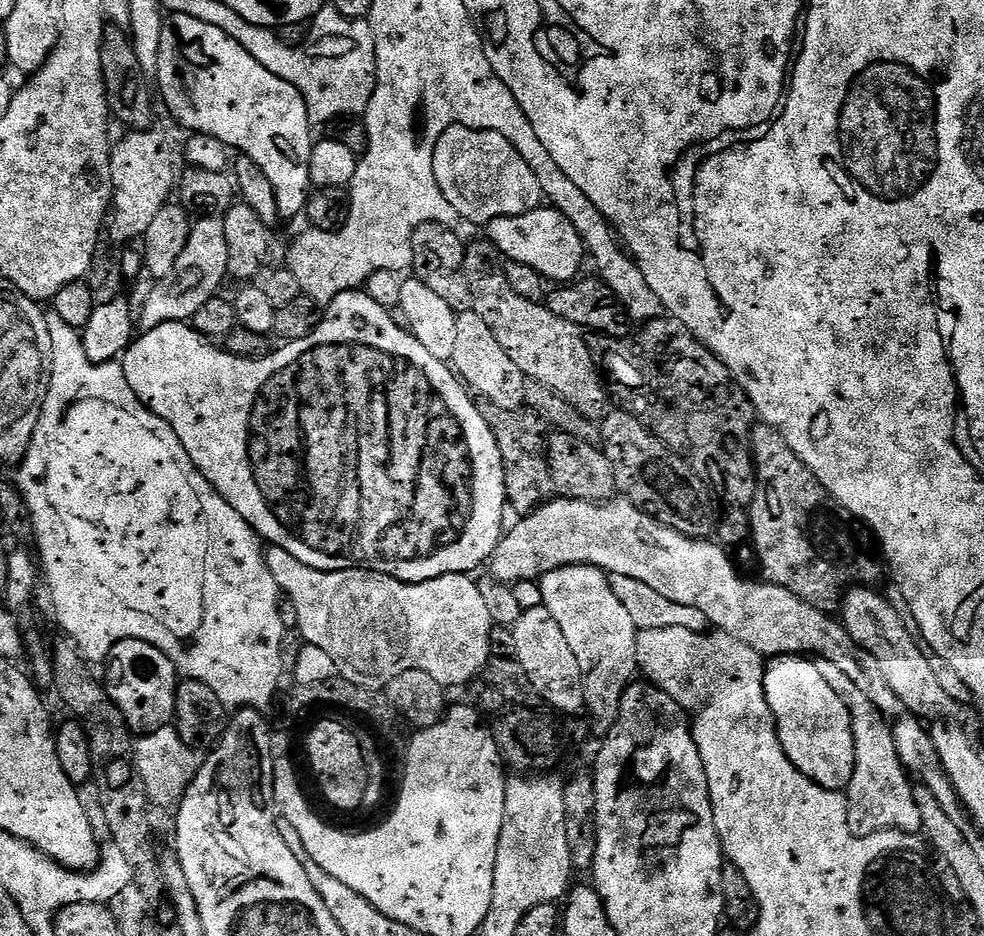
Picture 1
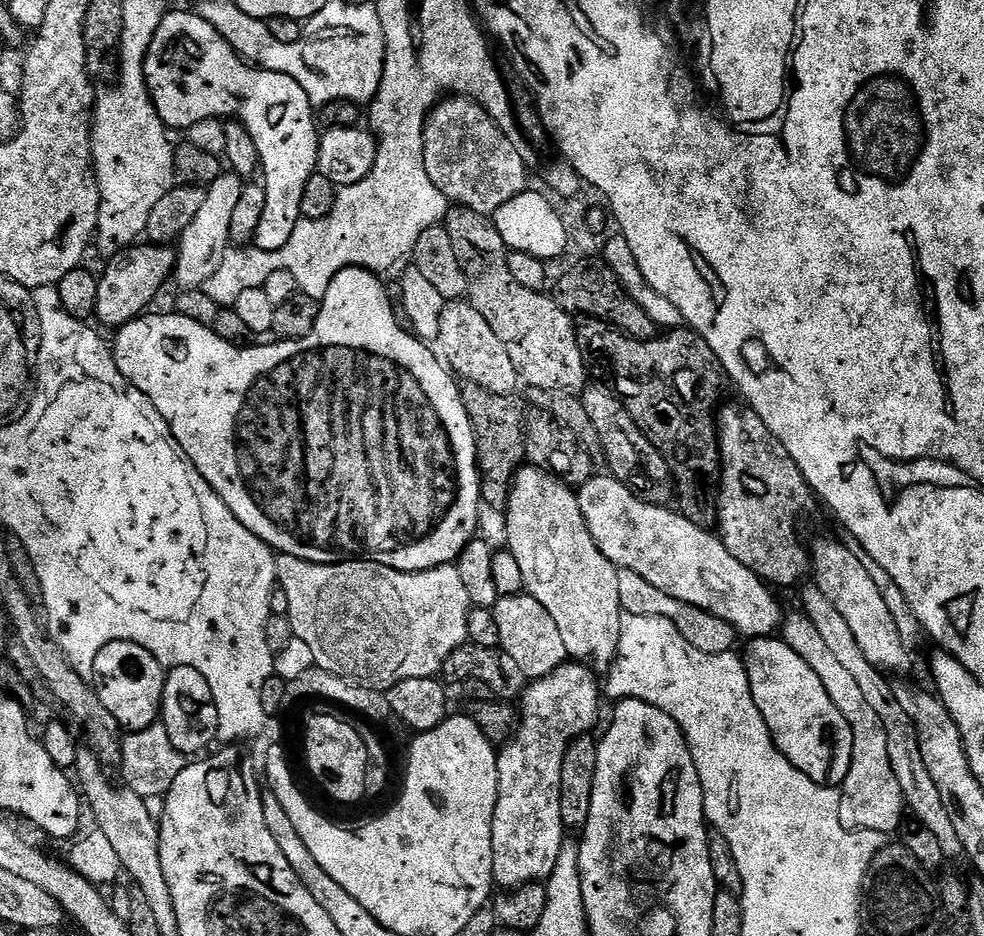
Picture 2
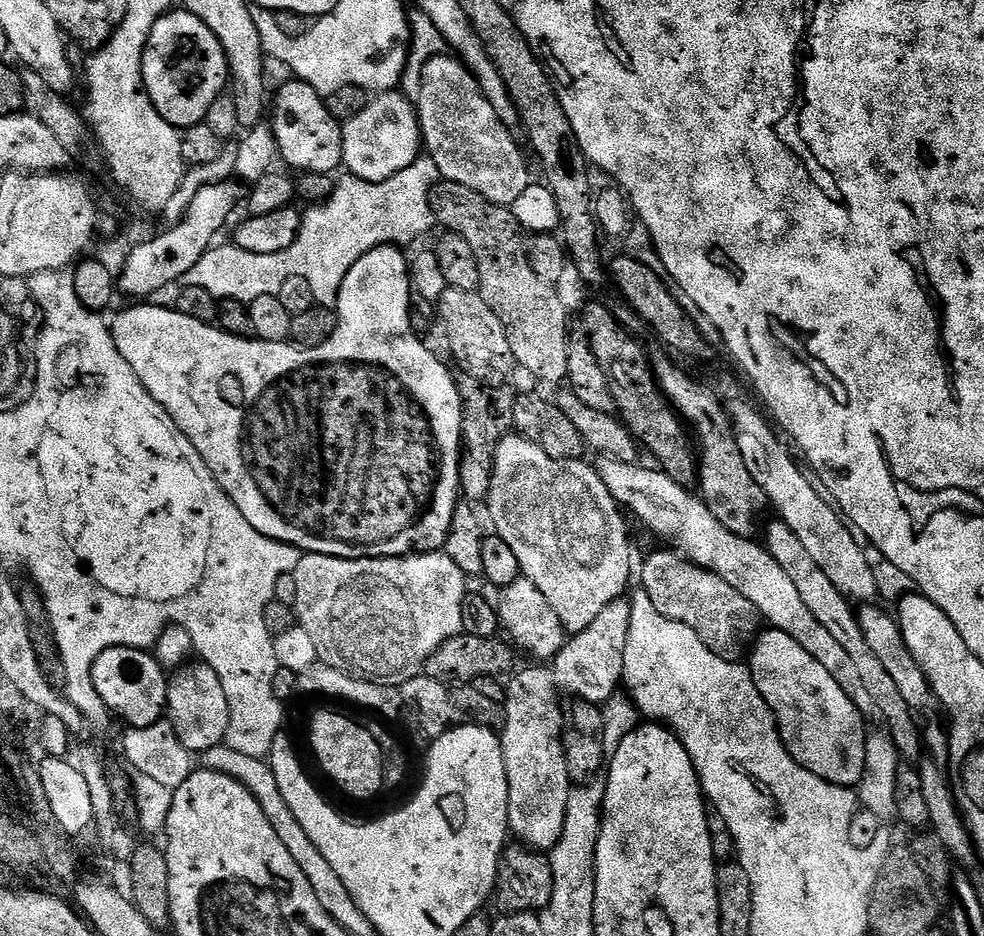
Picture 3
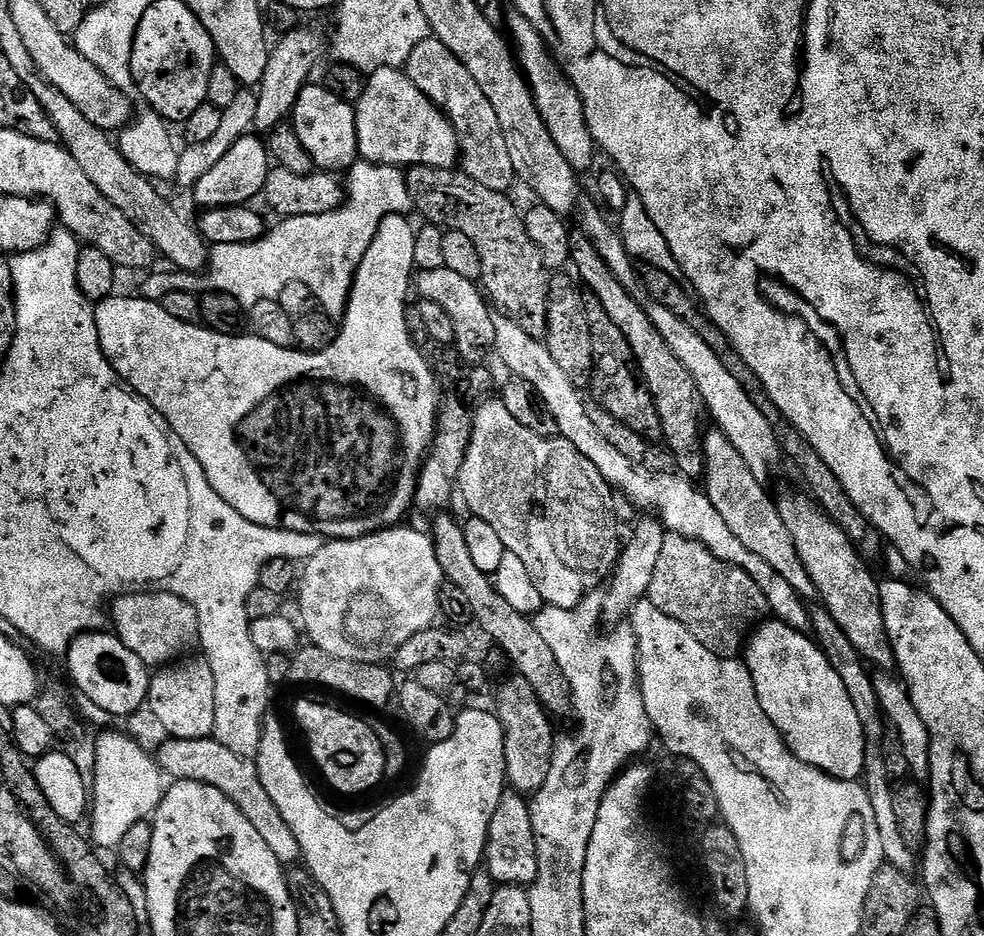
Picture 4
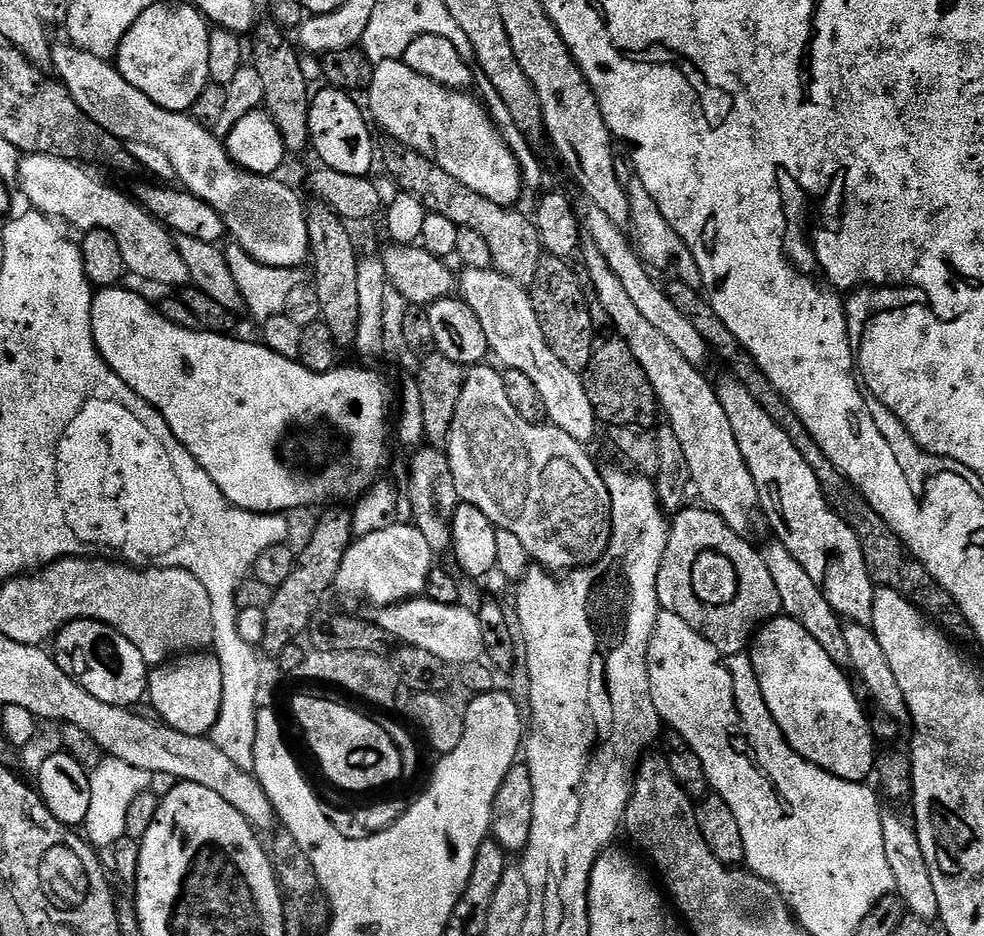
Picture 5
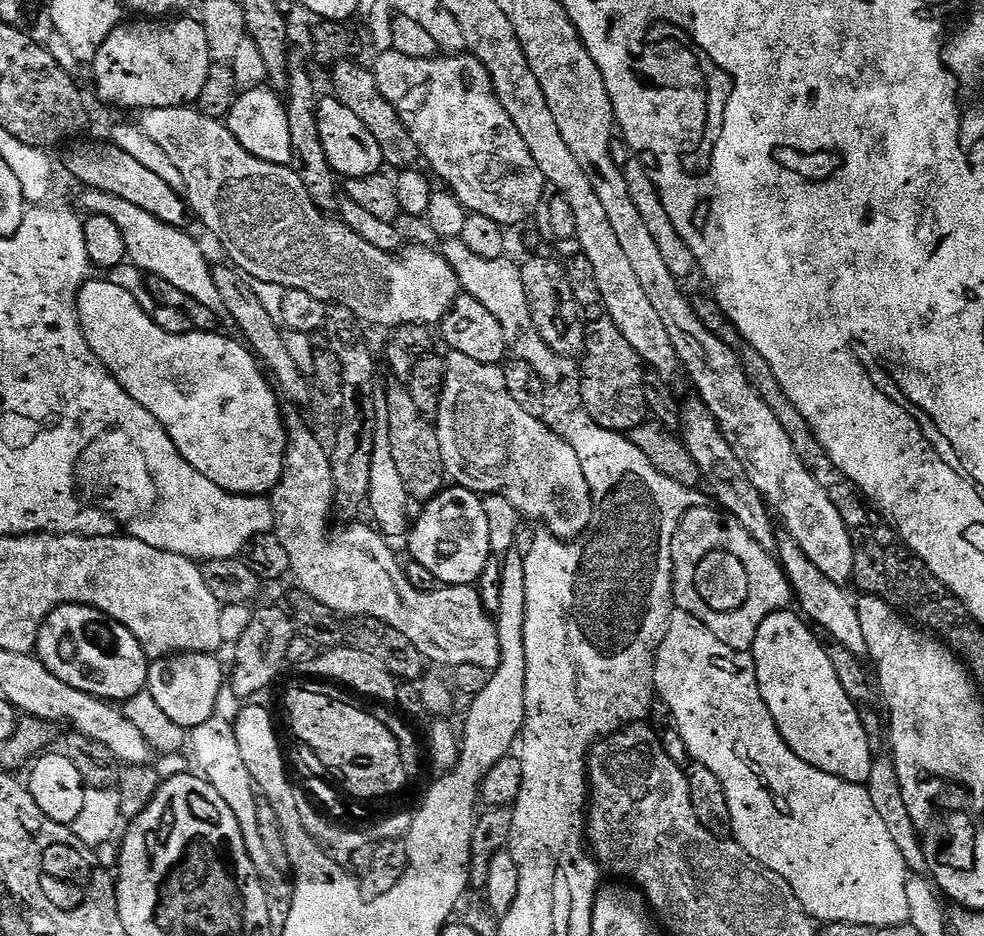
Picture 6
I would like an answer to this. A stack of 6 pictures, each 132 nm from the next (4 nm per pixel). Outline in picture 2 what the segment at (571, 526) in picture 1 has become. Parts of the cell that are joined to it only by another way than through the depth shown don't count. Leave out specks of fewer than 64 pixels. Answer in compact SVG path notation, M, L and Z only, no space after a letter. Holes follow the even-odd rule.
M594 474L578 488L580 504L583 506L583 514L587 518L591 533L617 569L634 570L642 574L652 586L658 586L658 590L670 594L670 598L678 598L678 602L698 606L730 622L735 625L741 637L768 638L775 633L772 632L775 628L777 631L781 627L786 612L785 609L780 609L779 598L772 596L773 589L749 568L742 566L742 562L738 562L738 558L734 558L734 554L726 550L719 535L713 534L709 529L699 528L679 510L671 512L668 508L647 504L642 497L635 496L632 491L629 485L611 474Z

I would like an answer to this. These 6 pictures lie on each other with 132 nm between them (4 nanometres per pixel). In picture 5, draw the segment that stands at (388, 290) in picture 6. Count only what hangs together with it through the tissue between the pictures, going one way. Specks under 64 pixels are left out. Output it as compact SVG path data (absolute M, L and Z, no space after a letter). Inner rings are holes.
M71 42L63 43L53 43L51 67L56 68L55 75L66 86L70 98L74 98L74 102L78 102L78 106L94 122L98 122L102 130L114 134L114 138L124 141L125 145L141 144L154 146L154 150L162 150L162 154L170 158L170 166L174 166L176 180L187 191L202 198L202 202L210 202L210 206L214 206L214 210L222 218L225 233L236 239L233 240L235 247L241 248L261 264L269 264L271 268L296 266L301 263L299 260L309 259L306 204L300 201L299 194L290 185L283 184L276 176L259 176L247 172L245 168L237 168L228 156L227 147L222 143L221 137L211 127L199 124L188 112L171 112L158 106L158 102L150 102L150 98L146 98L142 90L130 86L130 82L122 78L115 63L77 48Z

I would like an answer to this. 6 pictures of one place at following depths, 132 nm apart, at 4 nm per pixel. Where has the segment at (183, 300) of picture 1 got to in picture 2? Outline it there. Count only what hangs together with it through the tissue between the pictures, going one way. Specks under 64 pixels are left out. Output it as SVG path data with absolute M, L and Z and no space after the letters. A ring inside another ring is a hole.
M231 170L221 174L213 184L207 185L206 202L202 202L194 222L186 226L178 241L178 257L174 273L174 284L177 284L177 289L203 289L206 281L214 278L214 272L222 266L222 258L226 258L226 254L230 251L234 214L238 210L238 202L242 202L242 190L245 186L245 181Z

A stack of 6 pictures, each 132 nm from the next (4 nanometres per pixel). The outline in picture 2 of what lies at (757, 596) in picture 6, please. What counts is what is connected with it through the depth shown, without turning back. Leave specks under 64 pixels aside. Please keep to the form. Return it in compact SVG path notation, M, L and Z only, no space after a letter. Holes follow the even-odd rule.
M634 570L620 572L618 582L620 594L620 607L628 616L661 616L678 626L678 630L698 650L706 654L721 656L723 652L733 651L737 646L738 631L735 625L702 610L698 606L690 606L686 602L678 602L678 598L670 598L670 594L664 594L658 590L658 586L652 586L650 582Z

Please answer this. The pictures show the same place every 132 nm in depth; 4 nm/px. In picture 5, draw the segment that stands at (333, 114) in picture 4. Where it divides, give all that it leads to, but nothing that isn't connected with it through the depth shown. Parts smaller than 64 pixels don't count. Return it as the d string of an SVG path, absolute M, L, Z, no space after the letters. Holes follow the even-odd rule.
M324 86L311 97L310 106L310 148L321 165L333 168L342 174L368 176L371 173L372 159L377 159L378 152L372 149L372 132L363 107L355 104L353 97L338 88ZM364 116L365 120L364 121ZM368 124L369 128L368 129ZM372 131L372 132L371 132Z

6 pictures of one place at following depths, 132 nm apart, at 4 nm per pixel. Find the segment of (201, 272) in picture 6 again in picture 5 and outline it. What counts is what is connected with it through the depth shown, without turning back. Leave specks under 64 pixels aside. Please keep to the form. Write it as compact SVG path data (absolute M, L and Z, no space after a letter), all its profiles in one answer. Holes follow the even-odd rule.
M25 155L22 160L22 181L24 192L32 203L29 205L49 218L73 224L80 228L81 233L106 230L114 234L122 250L124 267L131 275L162 282L174 290L187 285L189 277L186 263L176 248L173 233L145 208L141 208L131 195L123 196L118 189L95 180L88 172L91 171L87 167L57 156Z

